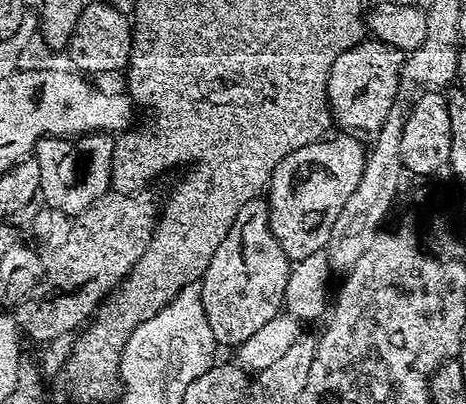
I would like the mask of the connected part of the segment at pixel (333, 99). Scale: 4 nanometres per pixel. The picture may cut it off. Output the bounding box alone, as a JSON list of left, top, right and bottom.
[325,39,406,135]

